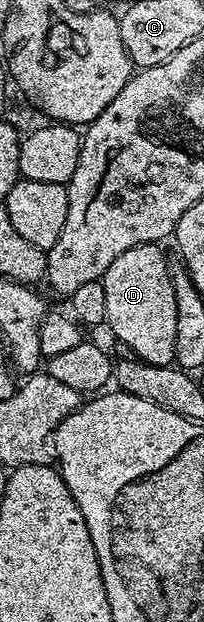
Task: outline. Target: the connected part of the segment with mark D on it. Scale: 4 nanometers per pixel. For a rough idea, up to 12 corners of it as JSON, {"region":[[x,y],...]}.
{"region":[[157,243],[120,253],[100,282],[105,326],[152,365],[176,345],[172,267]]}

